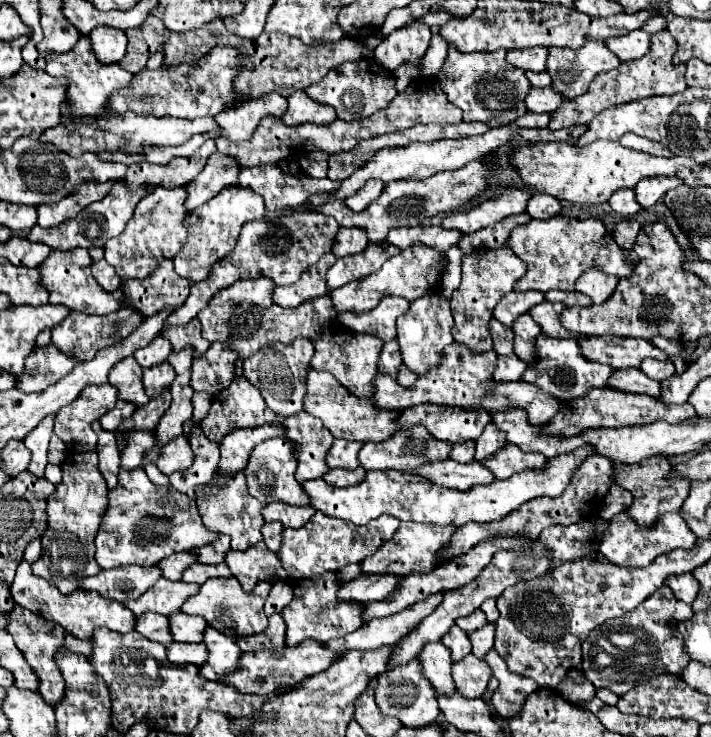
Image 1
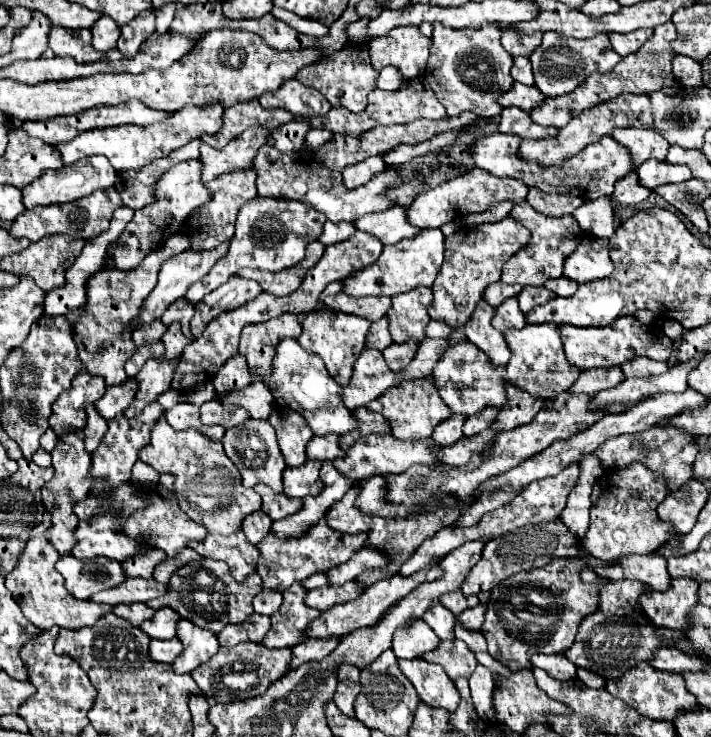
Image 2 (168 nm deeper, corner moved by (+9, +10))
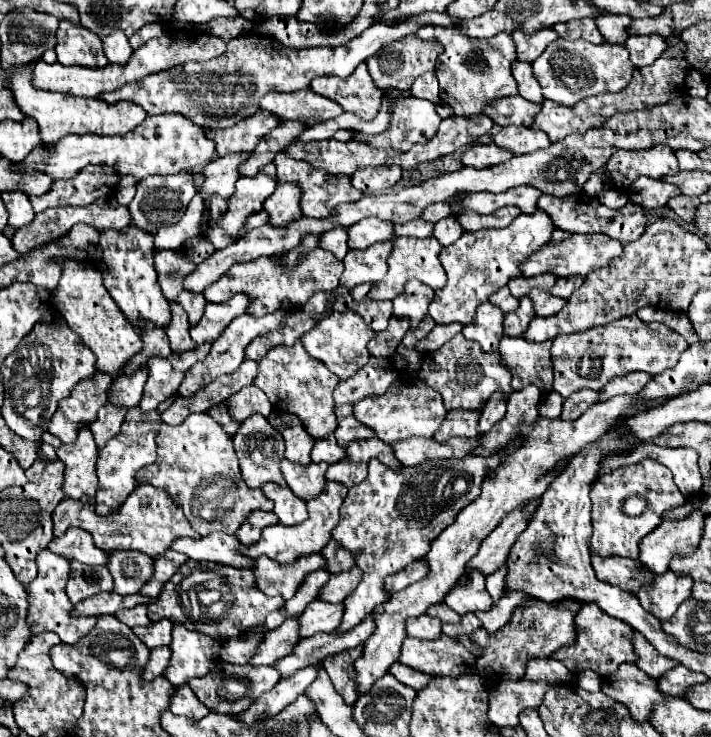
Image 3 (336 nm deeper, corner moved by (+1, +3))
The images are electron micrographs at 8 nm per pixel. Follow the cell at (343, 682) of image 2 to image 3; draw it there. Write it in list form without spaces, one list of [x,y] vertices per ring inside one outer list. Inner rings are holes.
[[[362,645],[358,649],[348,649],[346,653],[336,653],[334,657],[326,657],[322,667],[328,671],[334,689],[342,695],[346,705],[354,705],[358,699],[358,685],[354,685],[354,661],[362,655]]]

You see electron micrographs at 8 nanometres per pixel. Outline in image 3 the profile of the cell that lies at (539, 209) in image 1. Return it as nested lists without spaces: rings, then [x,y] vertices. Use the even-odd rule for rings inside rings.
[[[576,193],[576,195],[568,195],[568,197],[552,197],[552,195],[540,195],[538,199],[538,209],[546,211],[552,219],[552,223],[568,233],[604,233],[616,241],[620,241],[622,245],[624,243],[630,243],[630,241],[636,241],[644,227],[646,227],[646,215],[642,211],[640,205],[634,205],[634,203],[626,203],[622,209],[618,211],[612,211],[608,207],[604,207],[598,199],[594,197],[586,197],[582,193]]]

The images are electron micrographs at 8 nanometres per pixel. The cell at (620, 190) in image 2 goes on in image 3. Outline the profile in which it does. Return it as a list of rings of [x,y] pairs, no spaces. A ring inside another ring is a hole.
[[[638,177],[638,181],[634,181],[634,185],[628,189],[628,199],[636,205],[642,205],[642,209],[658,209],[676,195],[680,195],[680,189],[676,185],[654,181],[650,177]]]

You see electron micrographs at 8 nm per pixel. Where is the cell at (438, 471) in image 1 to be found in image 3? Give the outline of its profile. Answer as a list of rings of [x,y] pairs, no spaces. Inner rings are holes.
[[[372,437],[372,439],[352,441],[346,449],[346,459],[330,465],[326,471],[326,479],[340,481],[346,487],[360,485],[366,479],[370,459],[378,459],[390,469],[402,469],[400,461],[394,457],[392,447],[386,445],[384,441],[378,441],[378,437]]]

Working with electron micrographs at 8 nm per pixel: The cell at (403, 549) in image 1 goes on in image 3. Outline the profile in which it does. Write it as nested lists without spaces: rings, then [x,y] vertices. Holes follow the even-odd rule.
[[[358,567],[348,569],[346,573],[332,575],[330,581],[322,587],[320,599],[328,601],[328,603],[342,603],[358,587],[360,577],[362,577],[362,569],[358,569]]]

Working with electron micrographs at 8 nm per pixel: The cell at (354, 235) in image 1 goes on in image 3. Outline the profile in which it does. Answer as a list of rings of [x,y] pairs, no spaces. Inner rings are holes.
[[[330,229],[330,233],[320,237],[320,247],[332,251],[338,259],[342,259],[350,251],[350,247],[346,245],[346,233],[348,229]]]

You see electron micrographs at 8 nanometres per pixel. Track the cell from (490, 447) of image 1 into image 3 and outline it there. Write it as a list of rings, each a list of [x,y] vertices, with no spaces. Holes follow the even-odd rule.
[[[494,393],[494,397],[490,397],[490,401],[480,411],[478,437],[488,433],[494,427],[494,423],[498,423],[504,417],[504,413],[506,413],[506,399],[500,393]]]

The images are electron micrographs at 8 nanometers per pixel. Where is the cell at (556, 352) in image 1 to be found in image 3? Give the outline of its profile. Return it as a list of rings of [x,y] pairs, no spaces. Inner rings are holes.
[[[504,335],[500,341],[500,355],[512,373],[512,389],[520,391],[526,385],[536,385],[542,393],[552,393],[552,341],[532,343],[522,337]]]

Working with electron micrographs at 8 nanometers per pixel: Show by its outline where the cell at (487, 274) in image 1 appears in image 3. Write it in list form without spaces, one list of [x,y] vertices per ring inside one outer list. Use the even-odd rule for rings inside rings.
[[[536,211],[532,215],[520,215],[504,229],[482,229],[474,233],[464,233],[456,243],[448,245],[440,253],[442,267],[448,273],[446,287],[434,291],[434,299],[430,303],[430,317],[436,323],[462,323],[468,325],[474,321],[474,313],[478,305],[482,305],[494,291],[504,287],[512,277],[522,275],[520,265],[534,251],[548,243],[554,231],[554,223],[548,213]]]

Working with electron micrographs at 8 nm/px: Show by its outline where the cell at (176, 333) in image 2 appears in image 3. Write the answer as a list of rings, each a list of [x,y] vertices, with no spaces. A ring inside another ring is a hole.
[[[170,303],[170,309],[172,309],[172,321],[168,327],[164,327],[164,331],[168,335],[172,353],[184,353],[184,351],[194,349],[196,345],[190,337],[190,323],[188,323],[186,313],[176,303]]]

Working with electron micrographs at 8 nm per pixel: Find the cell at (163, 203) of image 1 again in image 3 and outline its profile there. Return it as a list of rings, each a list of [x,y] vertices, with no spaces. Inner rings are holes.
[[[236,153],[236,155],[226,155],[210,161],[204,169],[204,183],[200,189],[202,199],[210,199],[212,195],[220,195],[222,199],[230,199],[234,193],[234,183],[240,177],[238,175],[238,165],[248,157],[248,153]]]

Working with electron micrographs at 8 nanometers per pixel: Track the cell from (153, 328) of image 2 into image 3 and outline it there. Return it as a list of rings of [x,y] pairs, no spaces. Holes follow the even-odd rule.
[[[132,225],[120,231],[108,229],[100,235],[98,249],[102,251],[102,255],[96,267],[104,277],[104,285],[112,293],[112,299],[118,303],[126,319],[134,325],[134,329],[142,333],[142,321],[156,327],[166,327],[170,323],[170,305],[162,297],[158,273],[154,269],[154,235]]]

